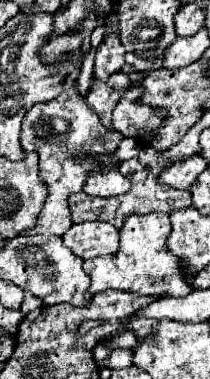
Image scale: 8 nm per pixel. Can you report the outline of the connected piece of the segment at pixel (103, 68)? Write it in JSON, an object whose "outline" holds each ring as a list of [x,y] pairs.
{"outline":[[[110,33],[104,37],[102,45],[96,51],[96,65],[94,65],[94,75],[100,81],[106,81],[112,73],[120,71],[124,65],[124,47],[118,39],[118,33]]]}

